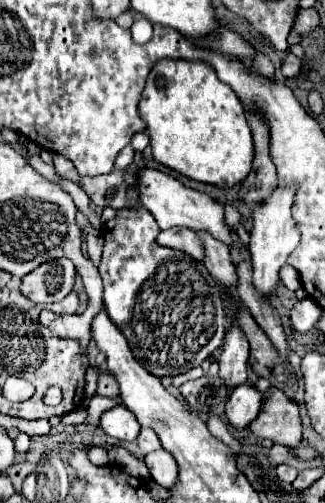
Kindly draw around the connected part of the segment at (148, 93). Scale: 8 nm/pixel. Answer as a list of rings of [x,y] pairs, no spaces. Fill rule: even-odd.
[[[172,59],[158,61],[148,73],[138,109],[140,109],[140,117],[148,123],[146,133],[150,135],[150,147],[152,147],[154,159],[160,165],[170,167],[188,179],[210,183],[216,187],[234,187],[242,183],[250,173],[254,147],[252,147],[252,135],[250,135],[244,107],[238,95],[228,85],[220,83],[220,79],[216,77],[214,69],[208,63],[172,61]]]

